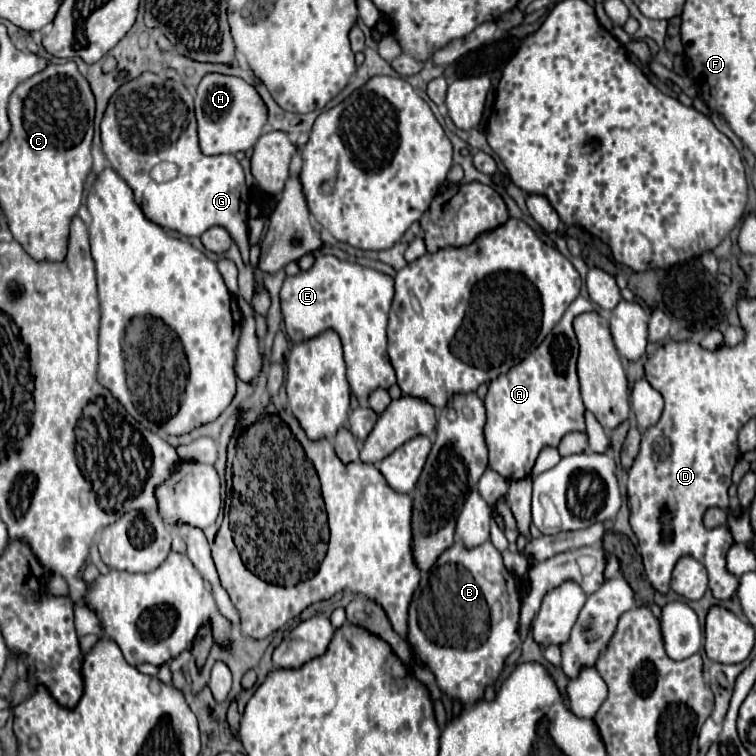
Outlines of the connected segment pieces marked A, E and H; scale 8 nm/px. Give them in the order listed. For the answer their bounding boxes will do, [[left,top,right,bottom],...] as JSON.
[[484,297,596,481],[280,255,396,399],[196,73,266,155]]

